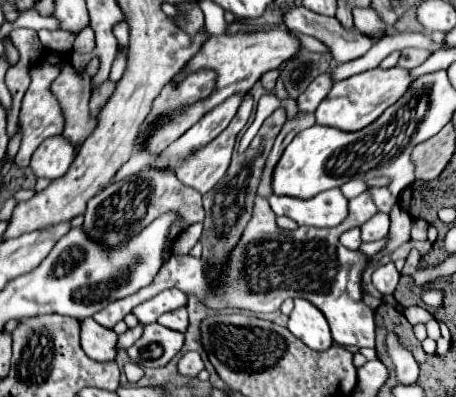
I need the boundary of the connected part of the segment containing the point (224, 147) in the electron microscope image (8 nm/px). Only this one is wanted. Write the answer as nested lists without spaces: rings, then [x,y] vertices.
[[[245,95],[229,127],[207,147],[199,149],[195,155],[177,165],[175,175],[179,177],[179,181],[197,189],[199,193],[211,191],[219,183],[219,179],[223,179],[223,175],[227,173],[227,167],[231,165],[235,137],[247,125],[251,111],[253,111],[253,97]]]

